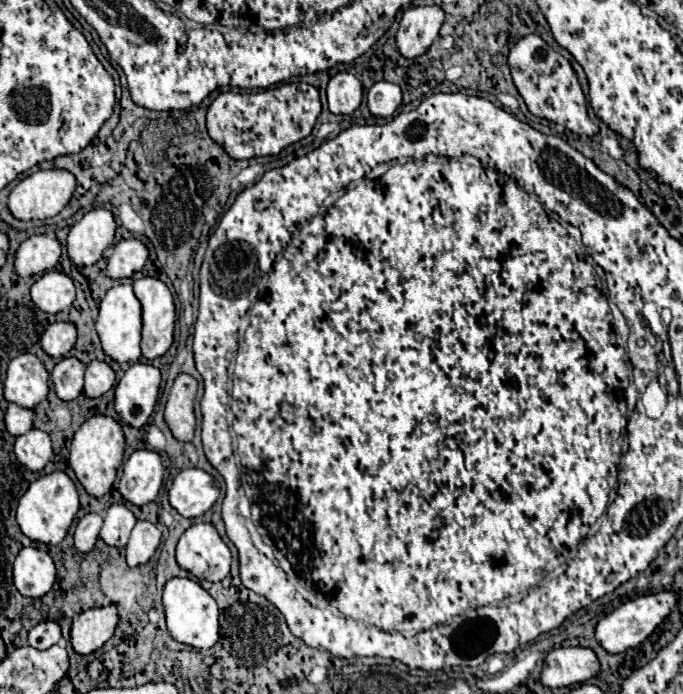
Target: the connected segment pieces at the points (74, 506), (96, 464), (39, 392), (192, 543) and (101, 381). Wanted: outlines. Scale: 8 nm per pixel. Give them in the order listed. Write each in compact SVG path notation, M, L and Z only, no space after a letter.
M54 471L50 475L38 477L28 487L24 497L20 499L16 519L26 537L46 545L58 545L66 537L68 529L72 527L78 509L80 509L80 501L78 501L78 491L74 481L64 471Z
M94 415L80 425L80 429L76 431L76 435L72 439L70 467L74 469L78 481L86 487L86 491L90 495L102 497L104 493L110 491L110 487L116 479L116 471L124 457L124 447L126 447L124 431L116 419L112 419L108 415Z
M30 353L10 361L4 381L4 397L20 407L34 409L48 395L48 371L44 363Z
M196 523L180 537L176 559L182 569L198 579L222 581L230 573L232 553L214 525Z
M92 361L86 369L86 385L84 393L88 397L102 397L106 391L112 389L116 373L106 361Z

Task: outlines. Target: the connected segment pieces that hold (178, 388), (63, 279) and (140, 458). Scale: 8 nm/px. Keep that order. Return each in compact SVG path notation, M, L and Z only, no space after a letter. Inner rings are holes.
M180 373L170 389L164 419L178 441L192 441L196 431L194 401L196 401L198 381L192 375Z
M62 271L44 273L30 289L32 301L46 313L60 313L76 299L76 287L72 279Z
M138 449L124 463L124 475L120 479L120 493L134 505L146 505L156 499L166 467L156 451Z

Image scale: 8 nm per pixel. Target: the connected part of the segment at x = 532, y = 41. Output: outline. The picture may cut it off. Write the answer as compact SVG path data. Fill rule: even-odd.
M528 35L520 39L510 49L508 63L510 63L514 85L518 93L524 97L530 113L554 123L566 123L566 127L576 135L584 133L590 137L598 133L598 127L590 121L586 113L584 93L570 61L564 59L560 53L556 53L540 35Z

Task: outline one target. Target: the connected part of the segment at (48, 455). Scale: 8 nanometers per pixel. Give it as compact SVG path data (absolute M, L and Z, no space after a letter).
M30 429L28 433L24 433L16 439L14 453L24 467L28 467L32 471L42 471L54 455L50 435L40 429Z

